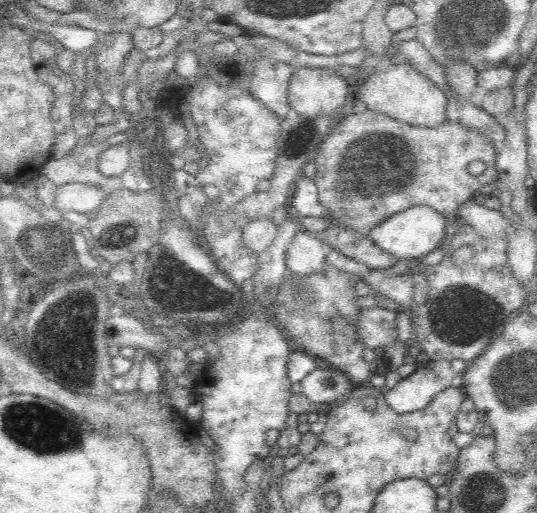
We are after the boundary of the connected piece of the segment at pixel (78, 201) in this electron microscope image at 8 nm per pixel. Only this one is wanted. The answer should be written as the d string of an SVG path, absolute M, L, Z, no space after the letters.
M65 184L57 188L55 204L57 208L75 210L81 214L91 212L91 216L99 210L99 206L105 200L105 192L97 186L85 186L85 184Z

